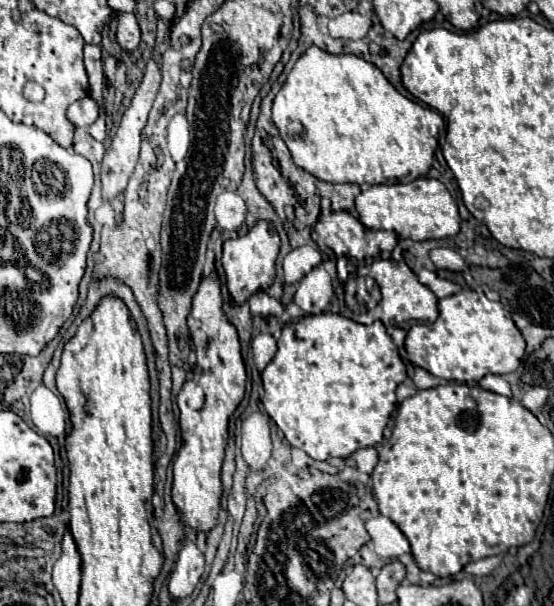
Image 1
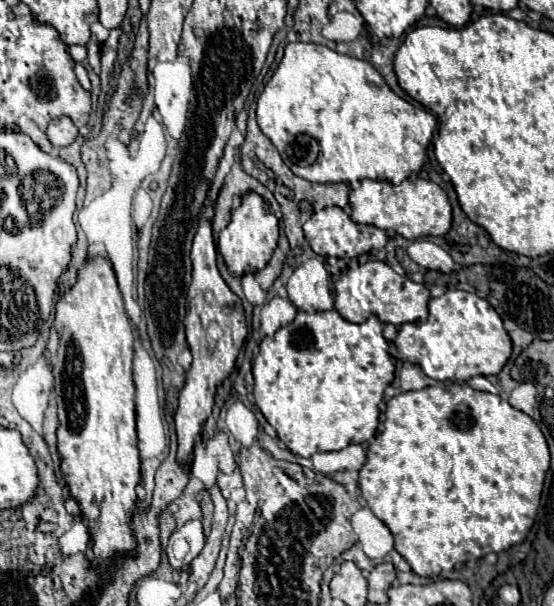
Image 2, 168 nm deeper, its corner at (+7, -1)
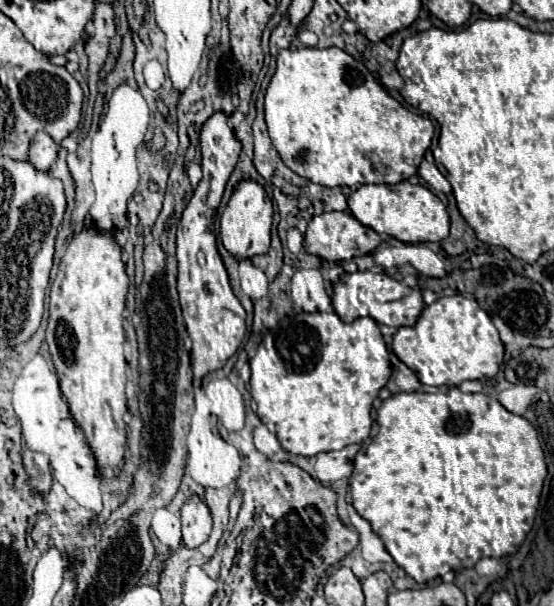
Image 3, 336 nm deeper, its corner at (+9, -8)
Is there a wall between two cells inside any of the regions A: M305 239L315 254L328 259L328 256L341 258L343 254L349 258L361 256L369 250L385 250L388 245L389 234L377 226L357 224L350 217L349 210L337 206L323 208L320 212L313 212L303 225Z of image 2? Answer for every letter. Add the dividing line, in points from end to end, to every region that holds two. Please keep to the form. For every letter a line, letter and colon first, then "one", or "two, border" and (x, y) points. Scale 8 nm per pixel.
A: one

